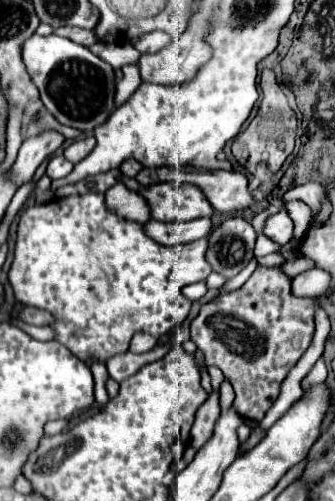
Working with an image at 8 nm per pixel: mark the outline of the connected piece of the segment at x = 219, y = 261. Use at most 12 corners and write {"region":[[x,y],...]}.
{"region":[[242,217],[210,233],[206,259],[232,279],[254,257],[256,233]]}

